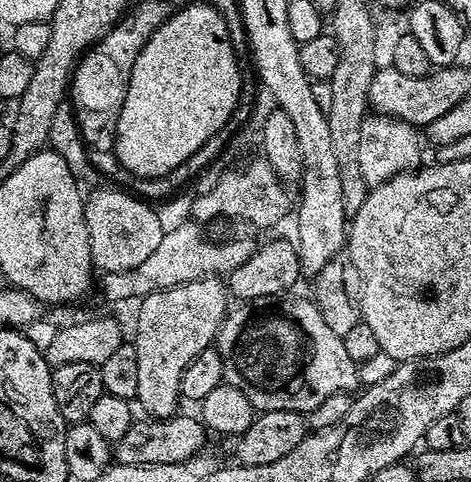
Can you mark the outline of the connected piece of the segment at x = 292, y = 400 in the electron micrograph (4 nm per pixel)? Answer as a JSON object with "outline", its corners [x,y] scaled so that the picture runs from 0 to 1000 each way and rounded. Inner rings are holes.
{"outline":[[[660,624],[631,631],[626,645],[614,647],[611,654],[599,654],[588,639],[575,637],[552,654],[529,656],[490,720],[486,770],[488,776],[490,770],[499,776],[499,801],[514,807],[520,824],[529,824],[529,832],[550,857],[588,849],[669,857],[679,851],[684,834],[709,817],[754,815],[766,803],[762,768],[732,726],[728,697],[707,691],[707,683],[699,683],[699,674],[686,670],[677,639]]]}

